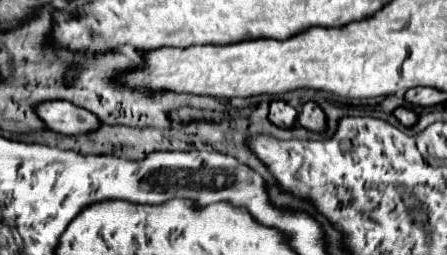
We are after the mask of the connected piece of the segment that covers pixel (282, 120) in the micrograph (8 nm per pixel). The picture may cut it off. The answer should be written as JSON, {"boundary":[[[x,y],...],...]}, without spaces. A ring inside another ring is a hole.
{"boundary":[[[274,100],[270,104],[268,120],[280,128],[292,128],[296,124],[296,116],[298,116],[298,112],[284,100]]]}

